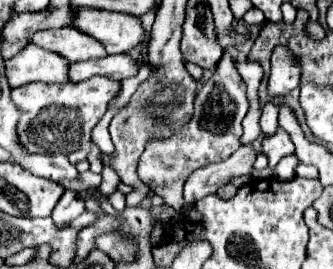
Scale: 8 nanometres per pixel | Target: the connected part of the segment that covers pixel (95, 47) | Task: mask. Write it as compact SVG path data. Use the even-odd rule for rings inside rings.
M74 26L36 32L36 36L32 36L32 42L42 46L42 48L48 48L52 52L60 52L70 62L108 56L102 42L98 42L90 34L80 32Z

